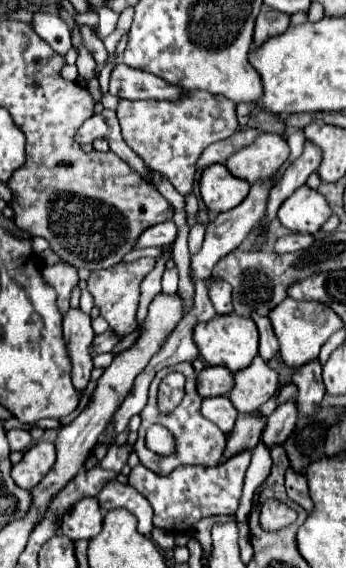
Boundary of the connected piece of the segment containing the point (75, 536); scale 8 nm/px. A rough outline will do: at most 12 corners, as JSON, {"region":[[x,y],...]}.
{"region":[[84,497],[62,517],[60,531],[72,541],[102,529],[96,497]]}

